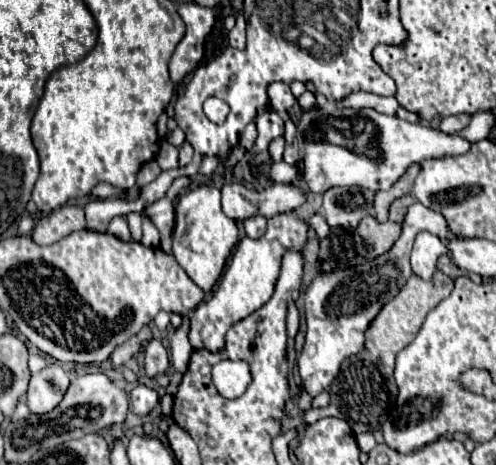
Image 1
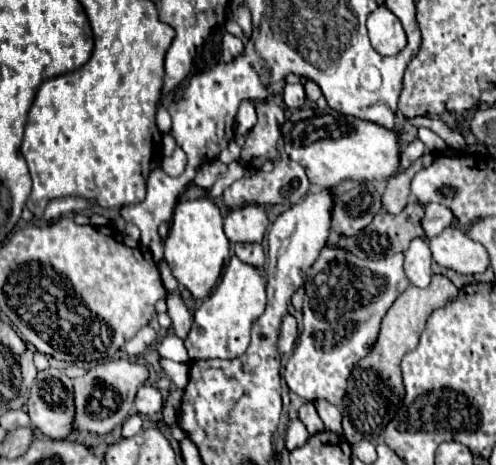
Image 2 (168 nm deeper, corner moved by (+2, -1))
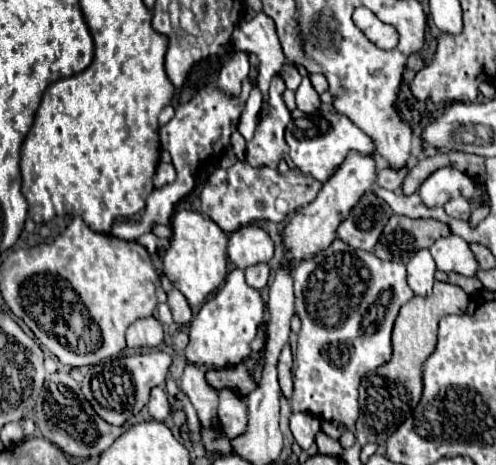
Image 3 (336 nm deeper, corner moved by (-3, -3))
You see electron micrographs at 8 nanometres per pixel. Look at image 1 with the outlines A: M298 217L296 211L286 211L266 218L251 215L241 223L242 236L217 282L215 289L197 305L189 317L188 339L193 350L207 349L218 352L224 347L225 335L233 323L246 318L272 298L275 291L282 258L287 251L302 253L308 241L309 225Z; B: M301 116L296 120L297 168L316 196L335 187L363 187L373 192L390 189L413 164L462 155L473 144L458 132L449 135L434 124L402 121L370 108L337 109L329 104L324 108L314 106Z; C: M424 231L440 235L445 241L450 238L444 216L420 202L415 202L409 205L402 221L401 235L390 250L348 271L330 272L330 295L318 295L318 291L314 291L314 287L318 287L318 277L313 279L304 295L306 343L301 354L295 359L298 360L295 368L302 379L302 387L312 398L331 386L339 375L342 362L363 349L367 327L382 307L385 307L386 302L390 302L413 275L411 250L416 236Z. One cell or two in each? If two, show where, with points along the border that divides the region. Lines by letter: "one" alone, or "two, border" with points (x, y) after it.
A: two, border (267, 218), (265, 231), (259, 236), (251, 238), (243, 234)
B: one
C: one

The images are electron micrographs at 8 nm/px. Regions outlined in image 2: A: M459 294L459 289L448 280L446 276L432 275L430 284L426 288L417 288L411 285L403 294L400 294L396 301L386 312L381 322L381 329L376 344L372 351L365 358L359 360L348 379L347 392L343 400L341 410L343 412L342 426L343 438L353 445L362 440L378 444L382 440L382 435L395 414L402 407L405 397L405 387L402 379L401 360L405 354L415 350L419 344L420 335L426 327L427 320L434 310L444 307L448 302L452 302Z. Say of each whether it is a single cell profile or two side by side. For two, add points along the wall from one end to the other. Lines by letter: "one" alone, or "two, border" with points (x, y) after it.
A: one

